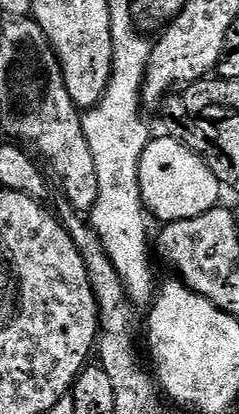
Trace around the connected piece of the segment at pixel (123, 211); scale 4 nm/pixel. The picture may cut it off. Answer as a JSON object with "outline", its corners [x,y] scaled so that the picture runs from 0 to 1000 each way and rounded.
{"outline":[[[485,99],[464,150],[464,179],[481,191],[456,186],[431,242],[343,280],[347,319],[406,399],[414,459],[406,486],[372,514],[372,536],[410,563],[448,618],[473,630],[548,737],[598,742],[594,746],[644,729],[665,696],[665,684],[632,657],[632,626],[615,618],[619,522],[607,517],[598,469],[582,454],[582,391],[640,333],[640,319],[598,290],[598,198],[628,145],[632,126],[611,111],[598,116],[582,104]]]}

